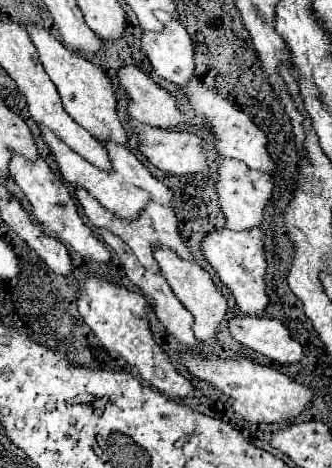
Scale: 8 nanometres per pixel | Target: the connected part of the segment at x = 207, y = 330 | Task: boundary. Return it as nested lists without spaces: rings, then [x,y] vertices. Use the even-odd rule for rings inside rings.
[[[153,245],[153,257],[155,257],[155,261],[157,261],[159,269],[161,269],[161,275],[165,277],[165,281],[173,289],[175,297],[193,315],[193,319],[195,319],[193,321],[193,333],[195,333],[197,341],[215,341],[217,327],[227,315],[227,299],[217,291],[211,275],[205,269],[201,269],[197,263],[181,259],[175,251],[171,251],[171,249],[163,247],[163,245]]]

